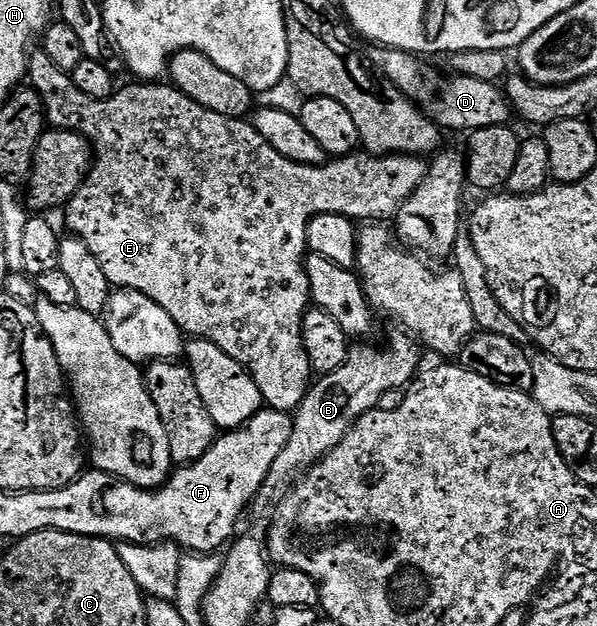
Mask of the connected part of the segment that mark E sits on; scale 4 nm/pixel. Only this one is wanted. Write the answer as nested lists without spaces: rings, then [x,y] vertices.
[[[35,52],[29,58],[29,86],[30,89],[39,93],[39,99],[43,102],[43,112],[46,121],[57,130],[76,130],[87,139],[94,158],[91,168],[87,172],[87,178],[83,186],[71,197],[71,201],[65,207],[67,213],[67,226],[72,235],[84,242],[97,256],[97,264],[105,276],[111,281],[112,287],[120,290],[136,290],[149,300],[161,304],[169,316],[173,316],[175,323],[183,330],[184,335],[191,338],[207,338],[221,352],[229,352],[237,364],[241,364],[253,376],[257,388],[261,388],[261,396],[264,403],[273,410],[286,410],[294,412],[305,400],[308,390],[311,389],[313,375],[309,356],[305,352],[303,343],[303,317],[307,315],[312,305],[311,293],[309,292],[309,276],[307,275],[307,226],[317,216],[322,214],[340,214],[352,220],[367,218],[368,223],[383,224],[394,219],[399,209],[413,196],[413,192],[421,184],[421,180],[427,175],[428,163],[422,157],[414,154],[368,154],[356,152],[344,154],[334,160],[328,160],[321,166],[306,166],[297,164],[293,160],[285,160],[261,132],[250,121],[242,118],[230,118],[220,116],[218,112],[209,112],[209,108],[201,108],[189,96],[176,90],[170,84],[135,84],[139,86],[127,86],[116,89],[110,98],[105,100],[93,100],[93,96],[85,96],[80,92],[77,84],[73,84],[70,73],[59,70],[49,56],[42,52]]]

